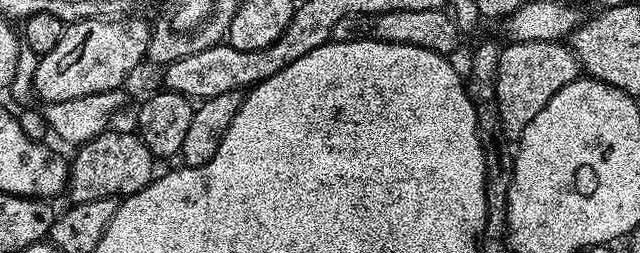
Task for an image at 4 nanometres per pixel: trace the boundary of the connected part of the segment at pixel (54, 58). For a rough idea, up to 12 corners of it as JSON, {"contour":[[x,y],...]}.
{"contour":[[137,19],[70,23],[37,61],[36,99],[118,91],[146,59]]}

